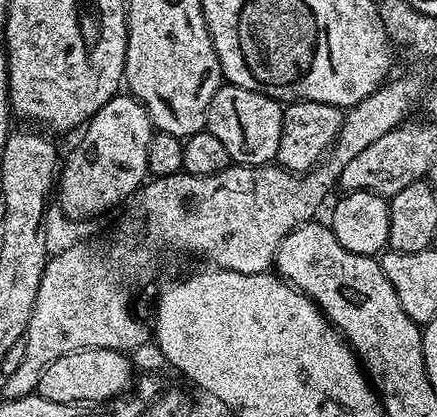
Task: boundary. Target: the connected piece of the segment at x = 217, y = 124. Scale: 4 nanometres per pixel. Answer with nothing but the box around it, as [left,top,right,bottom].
[206,83,284,167]

